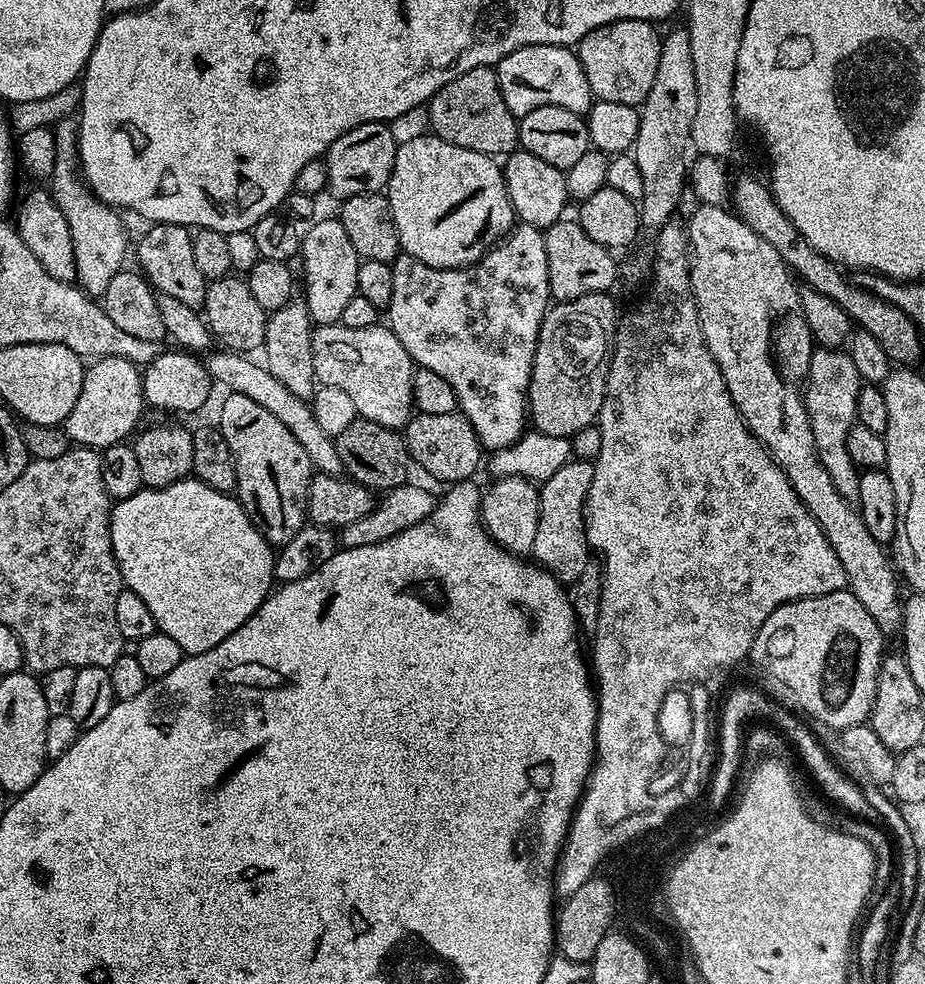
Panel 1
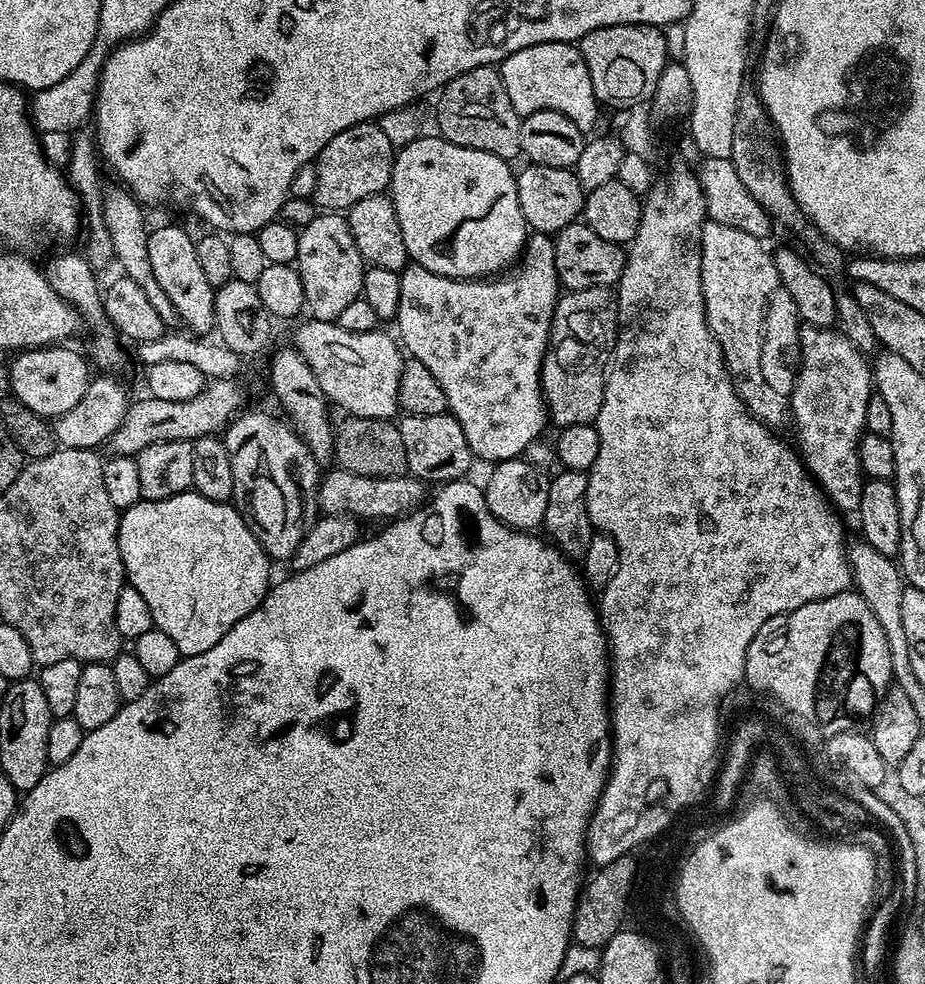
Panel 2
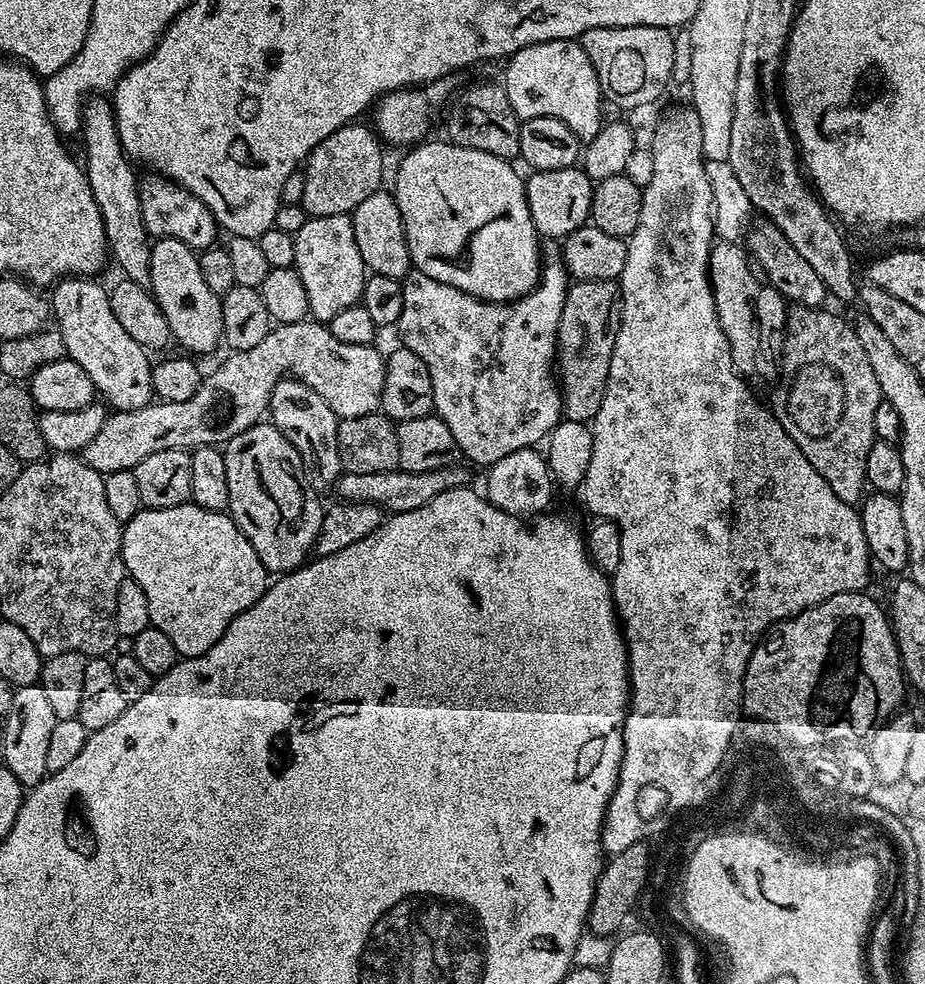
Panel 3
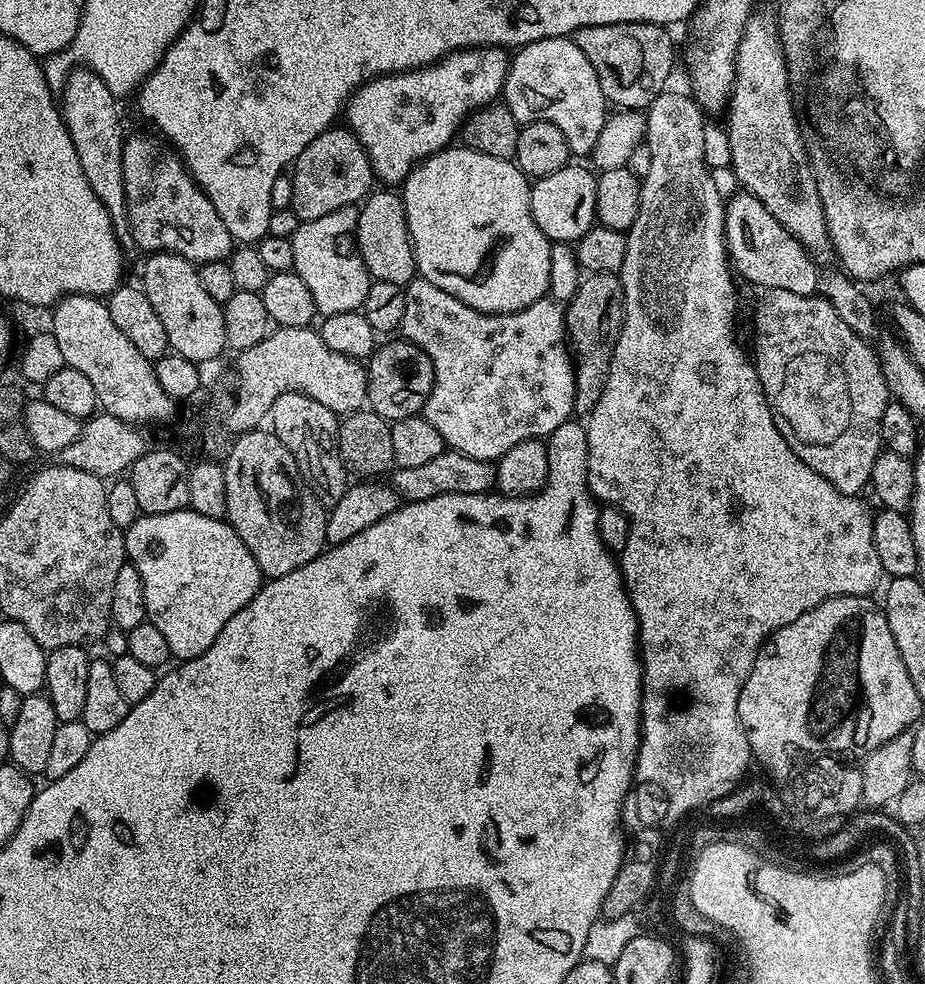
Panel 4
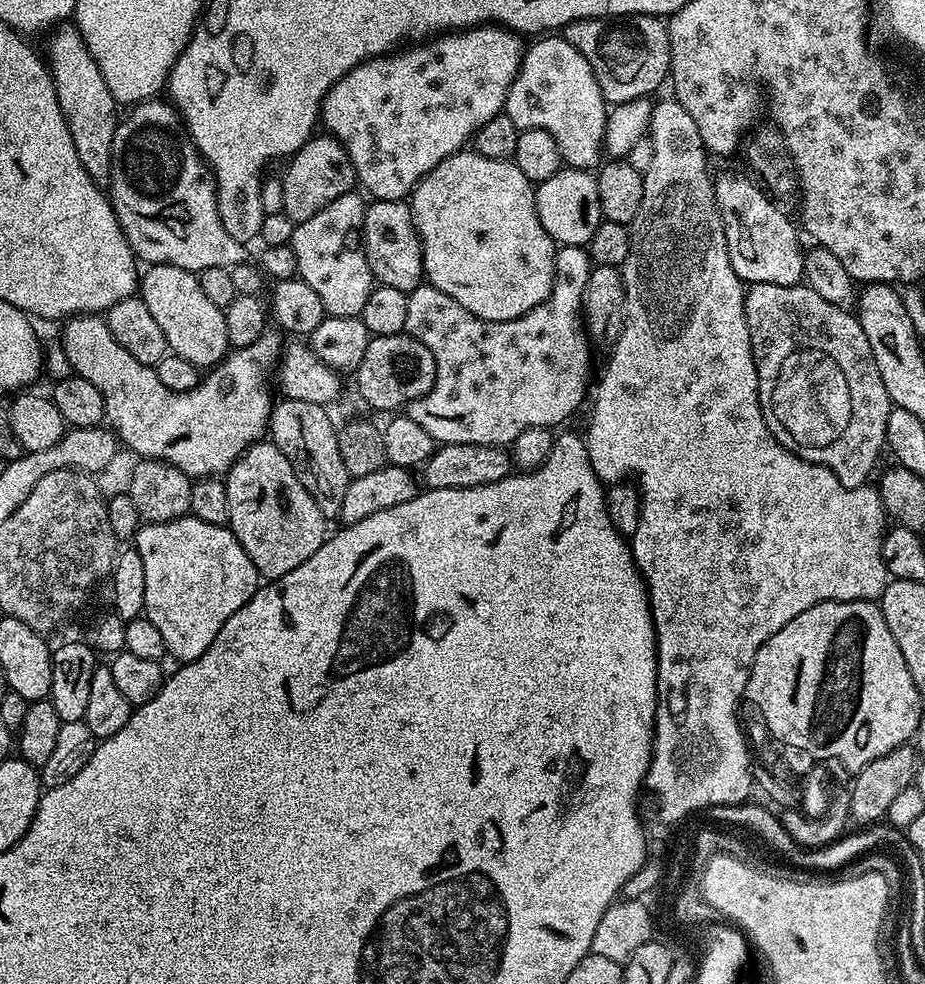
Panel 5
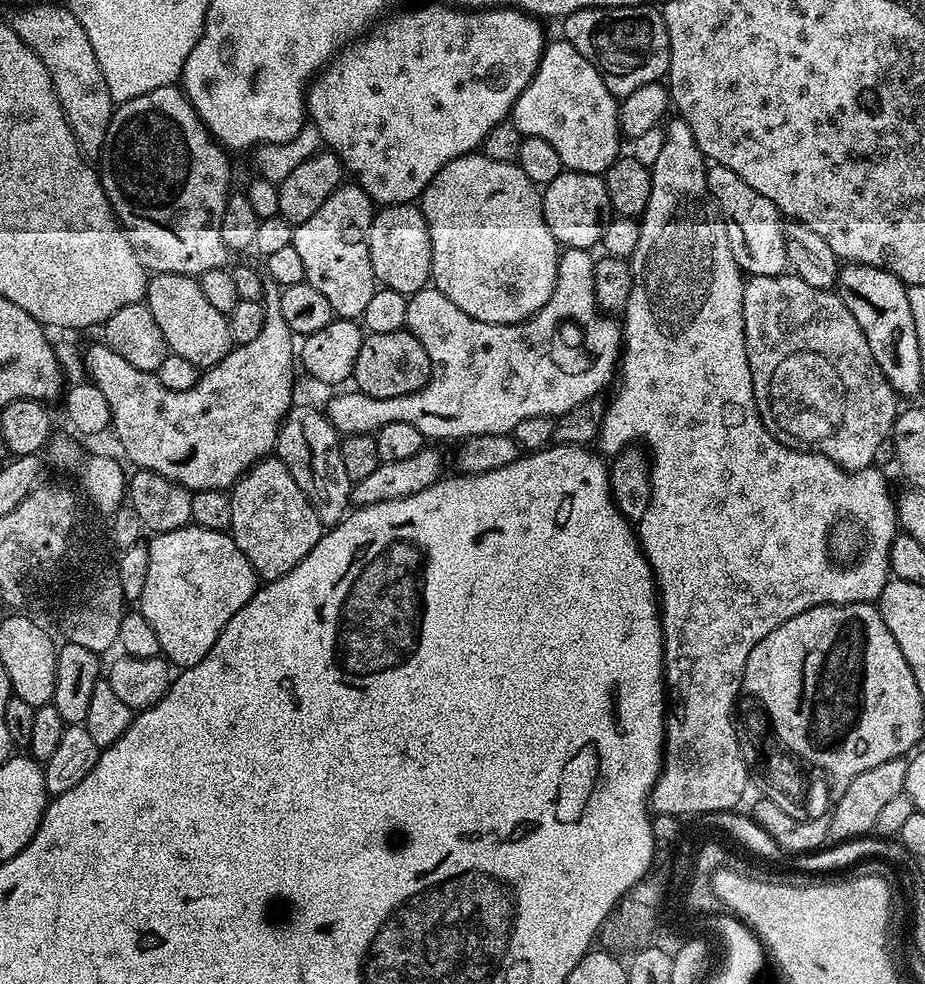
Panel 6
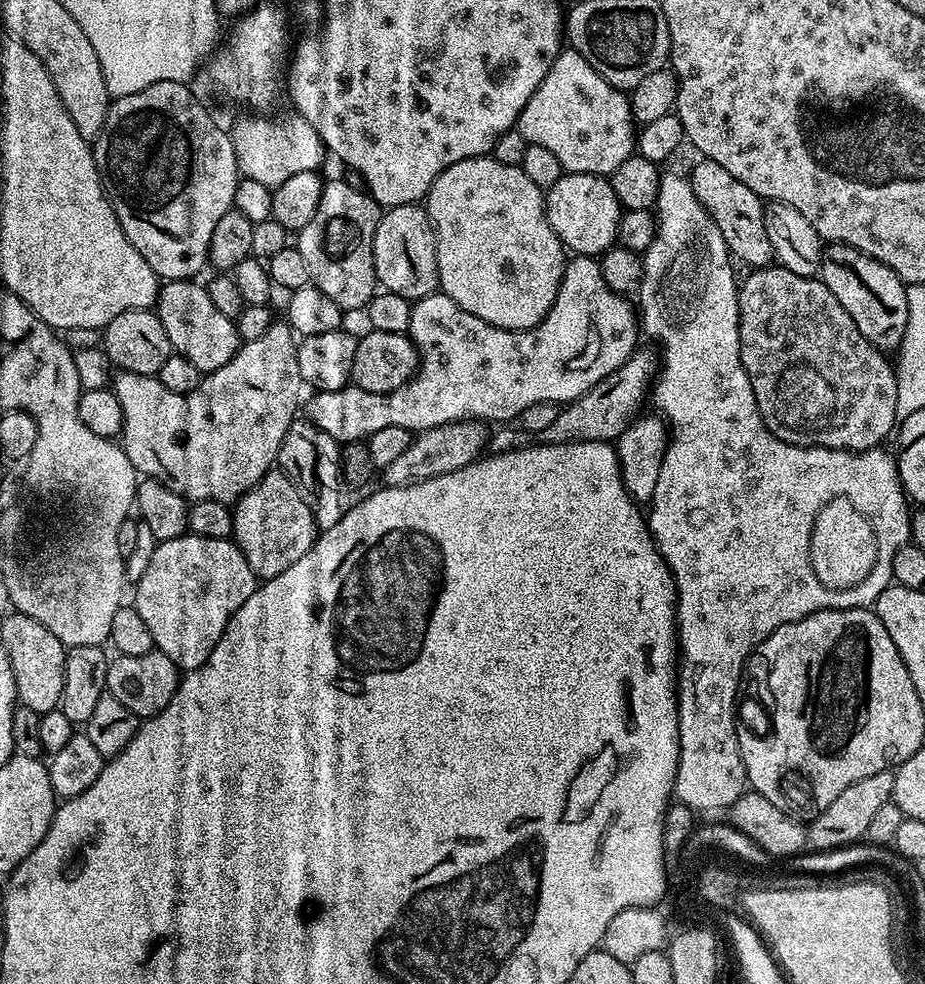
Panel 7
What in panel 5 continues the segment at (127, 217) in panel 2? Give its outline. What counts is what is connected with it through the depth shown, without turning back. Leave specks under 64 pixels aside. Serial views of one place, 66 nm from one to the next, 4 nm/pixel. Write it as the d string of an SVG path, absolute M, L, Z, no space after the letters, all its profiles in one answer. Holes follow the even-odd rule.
M61 23L52 34L48 40L46 63L56 84L58 106L66 118L70 138L74 138L74 150L78 150L78 162L82 162L86 174L90 174L97 184L107 185L111 178L111 147L118 123L116 99L110 94L110 86L106 86L105 72L98 70L98 62L94 62L75 23Z

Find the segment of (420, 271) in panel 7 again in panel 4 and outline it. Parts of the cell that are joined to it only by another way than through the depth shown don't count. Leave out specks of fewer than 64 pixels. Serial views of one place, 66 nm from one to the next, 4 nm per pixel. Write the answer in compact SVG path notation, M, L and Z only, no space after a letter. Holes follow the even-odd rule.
M396 190L373 191L356 213L356 245L372 280L406 285L417 279L412 239L406 226L404 198Z

